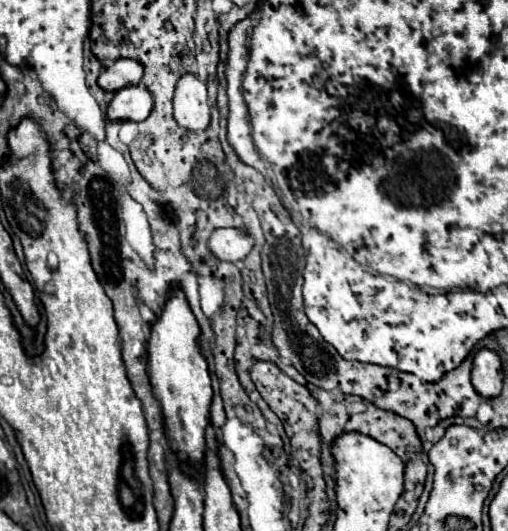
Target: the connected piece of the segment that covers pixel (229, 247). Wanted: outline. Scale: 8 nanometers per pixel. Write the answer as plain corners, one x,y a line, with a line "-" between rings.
215,229
209,237
209,249
221,261
243,261
255,241
241,229

